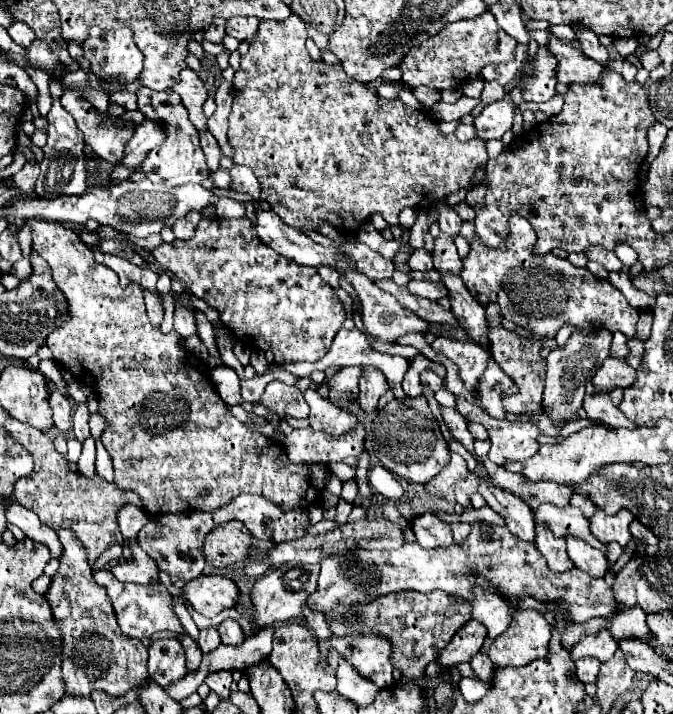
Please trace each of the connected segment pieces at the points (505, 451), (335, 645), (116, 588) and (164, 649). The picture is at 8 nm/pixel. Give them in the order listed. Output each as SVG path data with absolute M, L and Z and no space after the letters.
M466 399L457 400L456 409L466 419L482 423L488 429L492 443L488 457L492 463L504 465L508 459L526 459L532 457L540 447L536 443L540 431L530 421L496 421L482 407L470 405Z
M348 635L348 637L328 637L320 641L320 669L328 667L324 655L336 651L342 659L352 663L360 675L372 679L380 689L394 683L392 663L390 663L390 643L378 635Z
M108 569L94 571L94 581L108 591L108 597L112 601L112 607L114 607L114 613L118 619L118 625L120 625L124 635L142 641L142 639L148 639L150 635L154 635L156 631L164 631L164 629L174 631L178 635L184 631L182 623L178 621L178 617L172 609L172 595L166 591L166 587L162 583L152 585L152 587L136 585L136 583L120 583Z
M158 639L150 645L148 653L150 679L160 683L162 687L170 685L176 679L182 679L188 673L184 649L178 639Z

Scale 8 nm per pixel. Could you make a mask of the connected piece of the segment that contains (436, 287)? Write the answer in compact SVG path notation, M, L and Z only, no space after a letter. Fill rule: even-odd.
M408 281L408 291L416 297L424 297L430 301L438 301L442 297L448 297L448 291L442 283L432 283L432 281Z

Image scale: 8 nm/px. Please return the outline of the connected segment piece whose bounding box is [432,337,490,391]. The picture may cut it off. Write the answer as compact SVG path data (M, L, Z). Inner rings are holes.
M438 337L432 343L432 349L448 357L458 367L458 377L468 391L476 391L476 383L480 383L480 375L486 371L490 359L488 349L474 341L456 341L448 337Z

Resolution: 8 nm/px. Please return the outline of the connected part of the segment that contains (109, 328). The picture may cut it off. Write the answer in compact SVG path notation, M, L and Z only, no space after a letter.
M28 219L26 221L30 227L32 227L32 249L36 249L46 261L48 265L52 267L52 277L54 277L54 283L60 287L60 291L64 293L64 297L68 299L68 319L64 321L62 327L54 329L48 333L48 339L46 339L46 347L52 351L52 359L56 361L58 367L66 369L68 373L72 373L72 377L76 381L84 381L84 385L90 384L91 388L98 395L98 401L100 401L100 409L98 413L106 419L108 427L104 429L102 433L102 445L106 447L106 451L110 453L112 457L112 463L114 463L114 483L122 489L128 489L128 491L134 491L140 495L142 503L144 503L144 509L148 513L154 513L154 515L160 515L160 513L180 513L180 511L188 511L188 509L194 509L194 511L216 511L220 505L228 505L228 501L232 501L234 497L242 495L242 493L252 493L252 495L262 495L262 497L268 497L272 503L280 505L282 509L308 509L306 506L306 491L308 487L314 487L317 491L318 499L321 502L326 484L331 470L326 465L294 465L286 453L284 453L284 447L268 437L264 437L260 431L256 429L250 429L246 427L246 423L240 423L228 409L228 405L220 399L220 395L214 391L212 383L210 383L210 377L208 377L208 367L206 367L206 361L192 355L184 345L180 345L180 333L178 331L170 331L170 333L162 333L160 327L152 327L148 315L146 315L146 309L144 309L144 289L142 287L136 287L136 283L128 283L128 287L120 287L120 281L118 281L118 275L108 269L106 265L100 265L94 261L94 255L92 251L88 249L86 243L80 241L80 237L60 225L60 223L50 223L50 221L42 221L42 219Z

